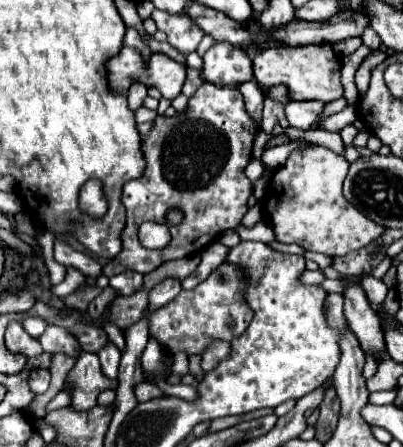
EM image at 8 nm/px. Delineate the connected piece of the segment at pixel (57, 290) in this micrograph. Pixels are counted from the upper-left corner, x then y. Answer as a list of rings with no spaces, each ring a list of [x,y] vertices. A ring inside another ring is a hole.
[[[67,267],[67,275],[65,279],[50,289],[53,296],[66,296],[69,293],[73,293],[79,285],[83,285],[87,279],[87,275],[83,275],[79,269],[75,267]]]

